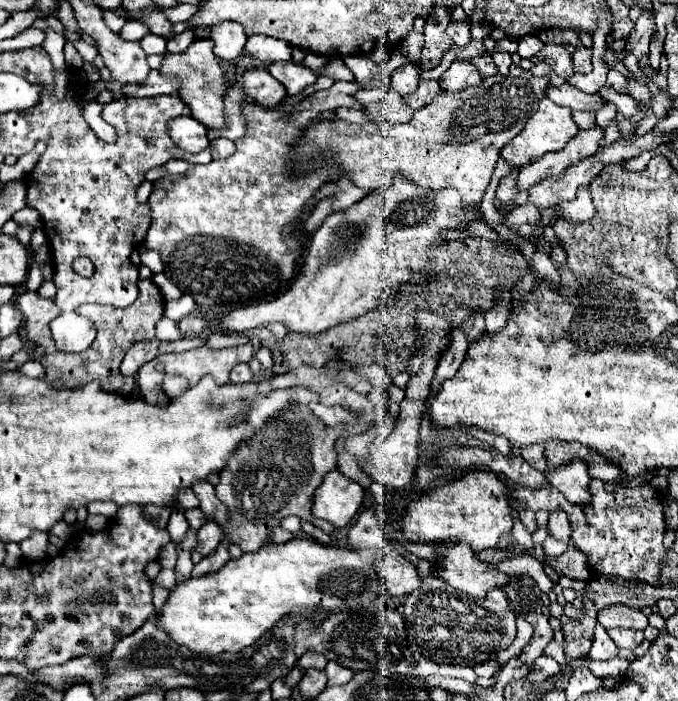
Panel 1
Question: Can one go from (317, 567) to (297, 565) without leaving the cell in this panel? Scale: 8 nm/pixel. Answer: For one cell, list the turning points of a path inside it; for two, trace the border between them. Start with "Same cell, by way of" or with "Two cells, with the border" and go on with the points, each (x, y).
Same cell, by way of (307, 570)

